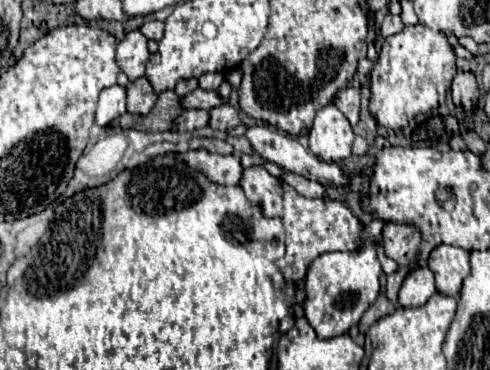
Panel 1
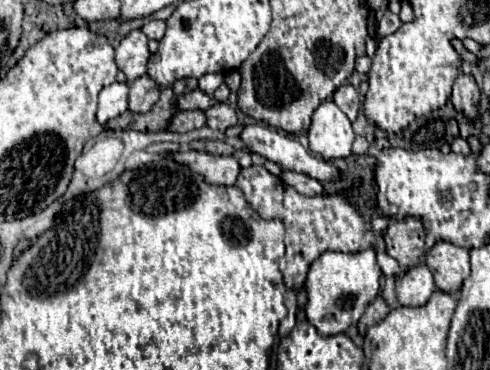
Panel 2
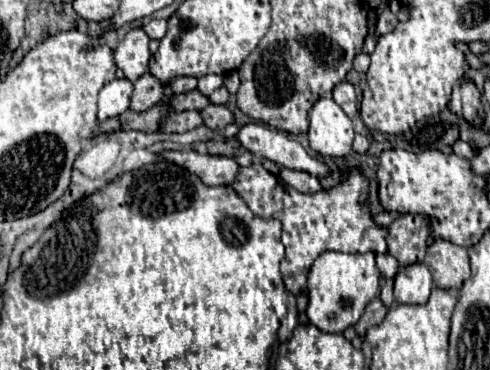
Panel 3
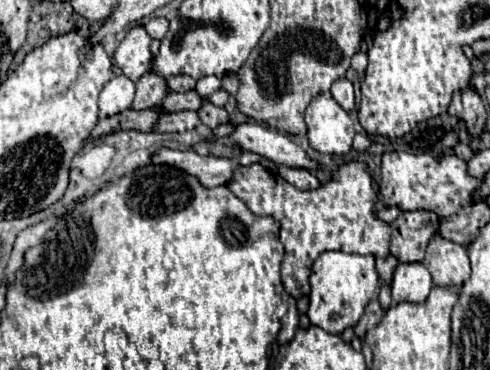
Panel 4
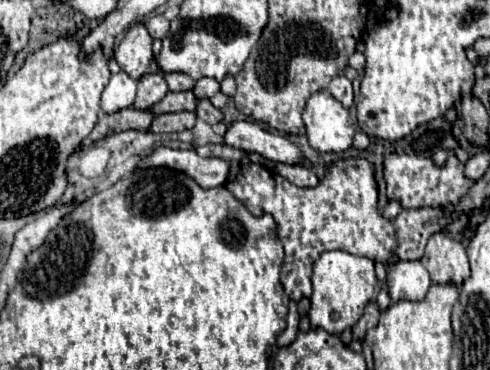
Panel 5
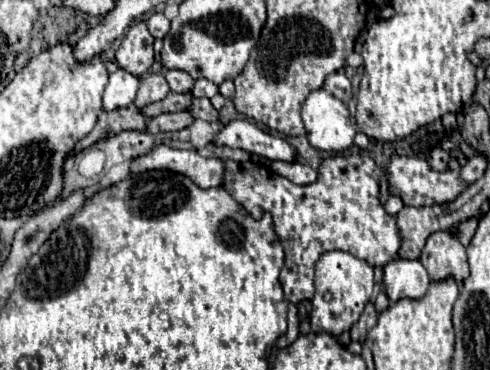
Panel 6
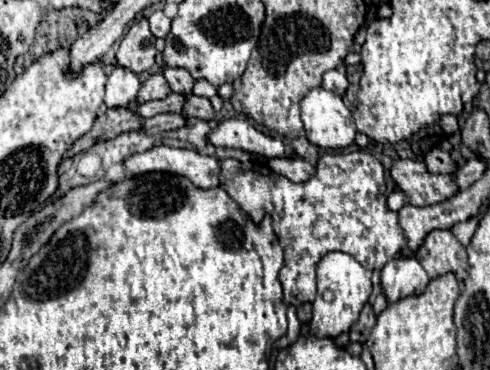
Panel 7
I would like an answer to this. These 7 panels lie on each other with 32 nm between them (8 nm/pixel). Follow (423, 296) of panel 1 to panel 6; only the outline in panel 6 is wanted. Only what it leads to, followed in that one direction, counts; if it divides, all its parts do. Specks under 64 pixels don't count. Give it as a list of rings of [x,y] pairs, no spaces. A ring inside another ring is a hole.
[[[394,258],[384,266],[384,290],[390,302],[400,298],[422,298],[430,286],[428,272],[418,260]]]

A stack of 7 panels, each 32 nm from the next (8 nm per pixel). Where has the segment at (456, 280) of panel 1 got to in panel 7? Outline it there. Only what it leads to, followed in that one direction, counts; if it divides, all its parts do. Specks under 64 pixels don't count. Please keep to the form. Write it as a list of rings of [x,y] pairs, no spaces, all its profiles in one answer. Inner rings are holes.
[[[450,230],[428,232],[416,252],[416,258],[430,278],[438,278],[446,272],[454,272],[458,280],[464,280],[468,276],[466,248],[456,240]]]

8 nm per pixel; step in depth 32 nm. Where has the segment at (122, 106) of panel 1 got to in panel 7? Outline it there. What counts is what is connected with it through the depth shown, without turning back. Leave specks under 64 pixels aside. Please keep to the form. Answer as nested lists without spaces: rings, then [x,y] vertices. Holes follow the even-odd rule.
[[[116,64],[116,68],[112,70],[108,82],[106,82],[106,98],[104,104],[108,108],[120,108],[120,106],[130,106],[134,104],[136,96],[140,90],[140,80],[138,76]]]

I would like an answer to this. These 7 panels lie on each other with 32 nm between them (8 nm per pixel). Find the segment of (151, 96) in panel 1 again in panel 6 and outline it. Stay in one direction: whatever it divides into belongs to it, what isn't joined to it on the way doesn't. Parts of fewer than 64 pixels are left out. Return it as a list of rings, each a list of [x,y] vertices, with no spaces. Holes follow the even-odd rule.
[[[150,74],[146,80],[140,82],[140,88],[138,88],[138,96],[134,100],[134,104],[138,108],[150,104],[150,102],[156,102],[156,100],[162,100],[166,98],[168,94],[168,82],[164,78],[164,74]]]

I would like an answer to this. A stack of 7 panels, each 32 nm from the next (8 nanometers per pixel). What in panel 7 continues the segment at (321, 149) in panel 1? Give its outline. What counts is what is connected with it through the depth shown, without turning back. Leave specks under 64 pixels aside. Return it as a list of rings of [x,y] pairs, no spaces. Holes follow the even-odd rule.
[[[322,86],[312,88],[302,98],[302,122],[308,140],[320,148],[346,148],[356,136],[348,106],[336,92],[328,92]]]

